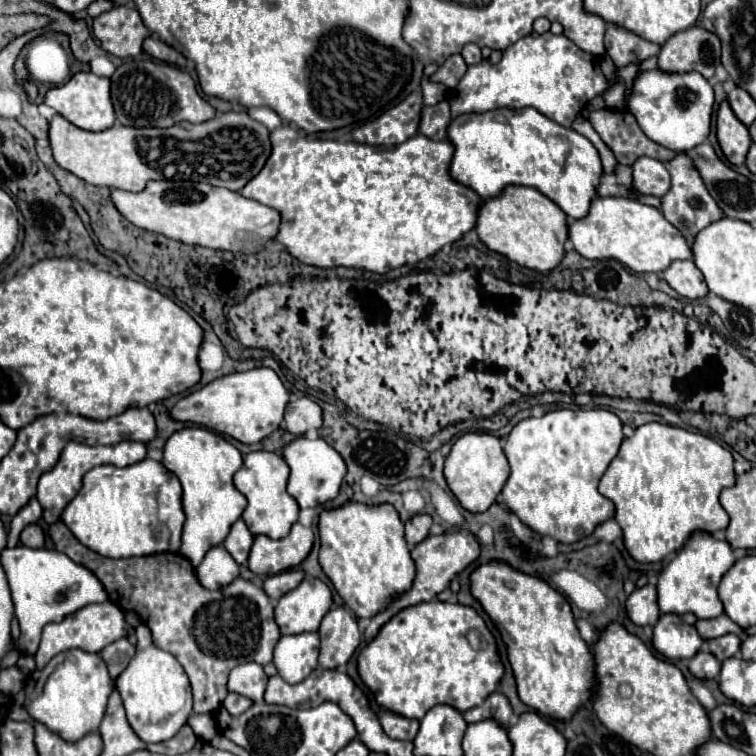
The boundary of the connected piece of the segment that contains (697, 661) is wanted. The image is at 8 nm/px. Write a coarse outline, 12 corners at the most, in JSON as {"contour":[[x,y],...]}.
{"contour":[[700,651],[688,669],[700,681],[720,675],[714,655]]}

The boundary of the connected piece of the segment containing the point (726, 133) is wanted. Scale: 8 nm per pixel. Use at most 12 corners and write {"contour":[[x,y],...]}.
{"contour":[[726,99],[716,127],[726,159],[744,165],[752,139]]}

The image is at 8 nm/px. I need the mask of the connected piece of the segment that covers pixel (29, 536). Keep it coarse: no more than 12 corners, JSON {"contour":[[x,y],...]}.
{"contour":[[38,525],[20,533],[26,547],[44,547],[44,533]]}

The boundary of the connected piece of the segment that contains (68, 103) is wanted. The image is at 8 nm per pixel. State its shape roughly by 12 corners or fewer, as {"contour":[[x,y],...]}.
{"contour":[[76,73],[44,103],[86,131],[116,123],[110,79]]}

